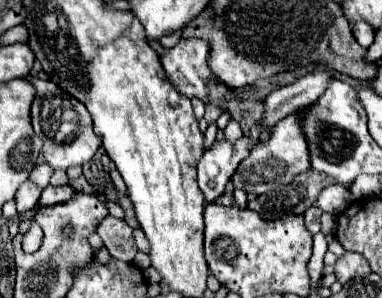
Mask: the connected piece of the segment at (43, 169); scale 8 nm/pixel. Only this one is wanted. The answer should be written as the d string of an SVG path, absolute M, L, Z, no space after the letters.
M38 163L32 171L30 171L30 181L34 185L38 185L40 189L46 189L48 187L48 181L50 181L50 175L52 175L52 169L48 167L48 163Z

